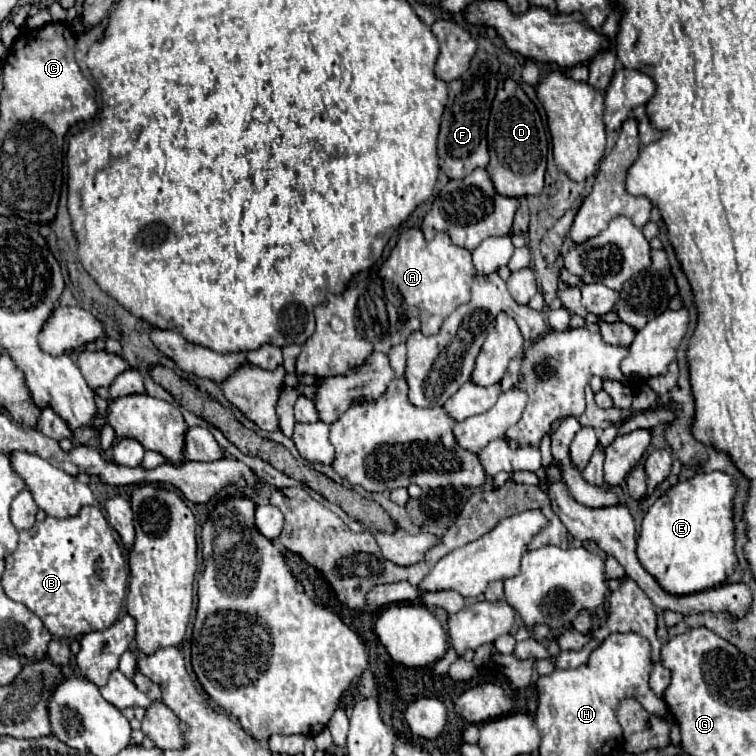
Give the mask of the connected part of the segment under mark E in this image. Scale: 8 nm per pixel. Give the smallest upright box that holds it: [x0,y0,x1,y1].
[638,472,738,594]

